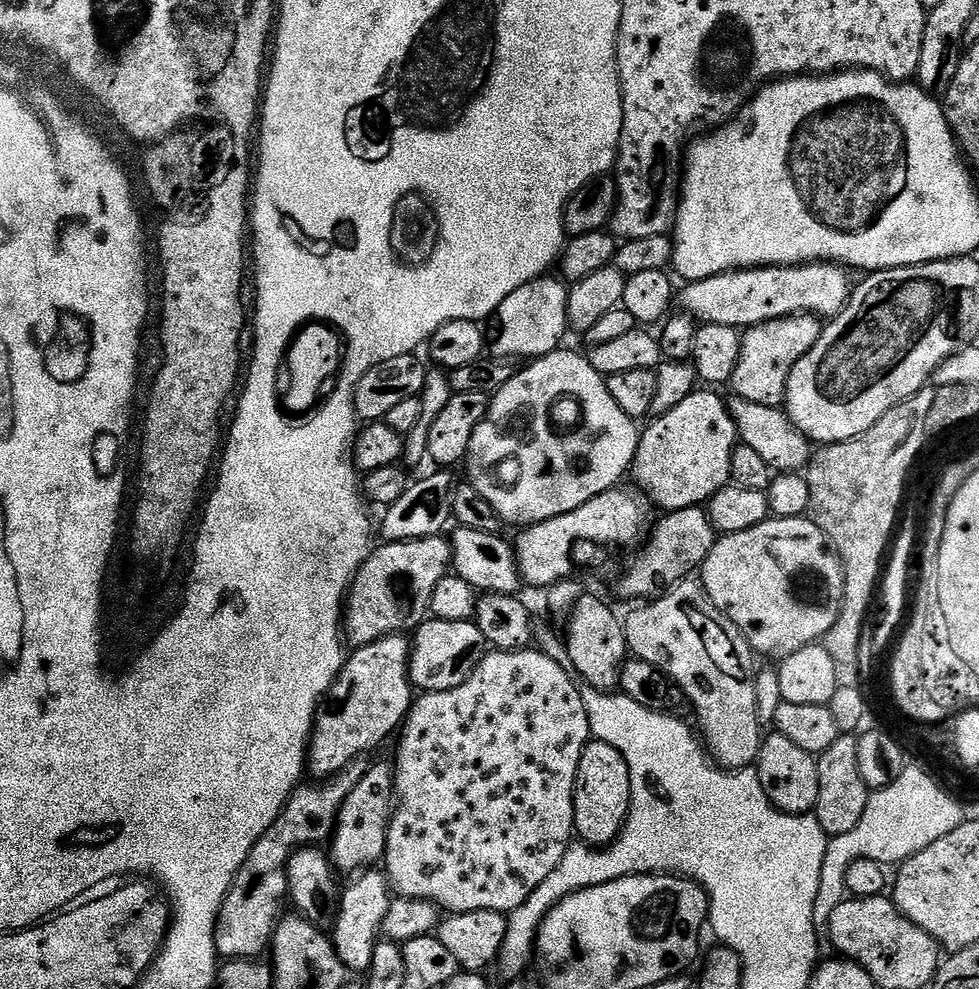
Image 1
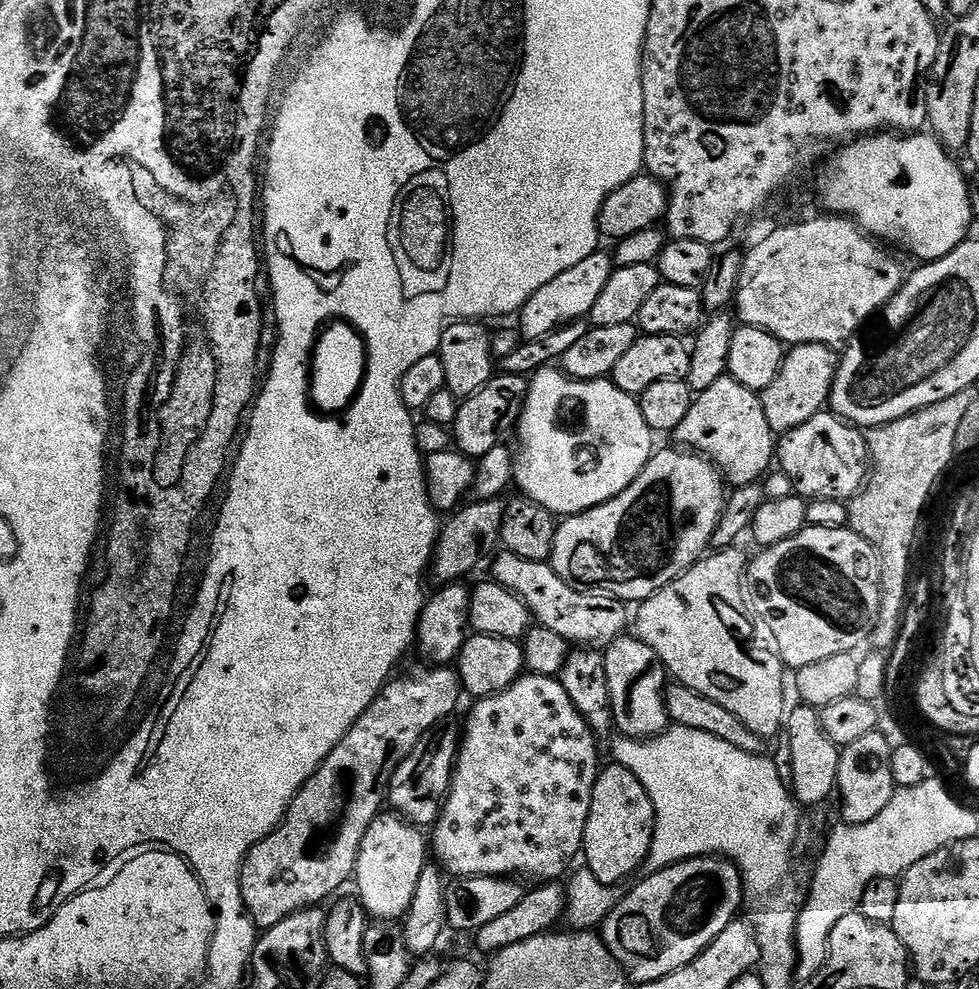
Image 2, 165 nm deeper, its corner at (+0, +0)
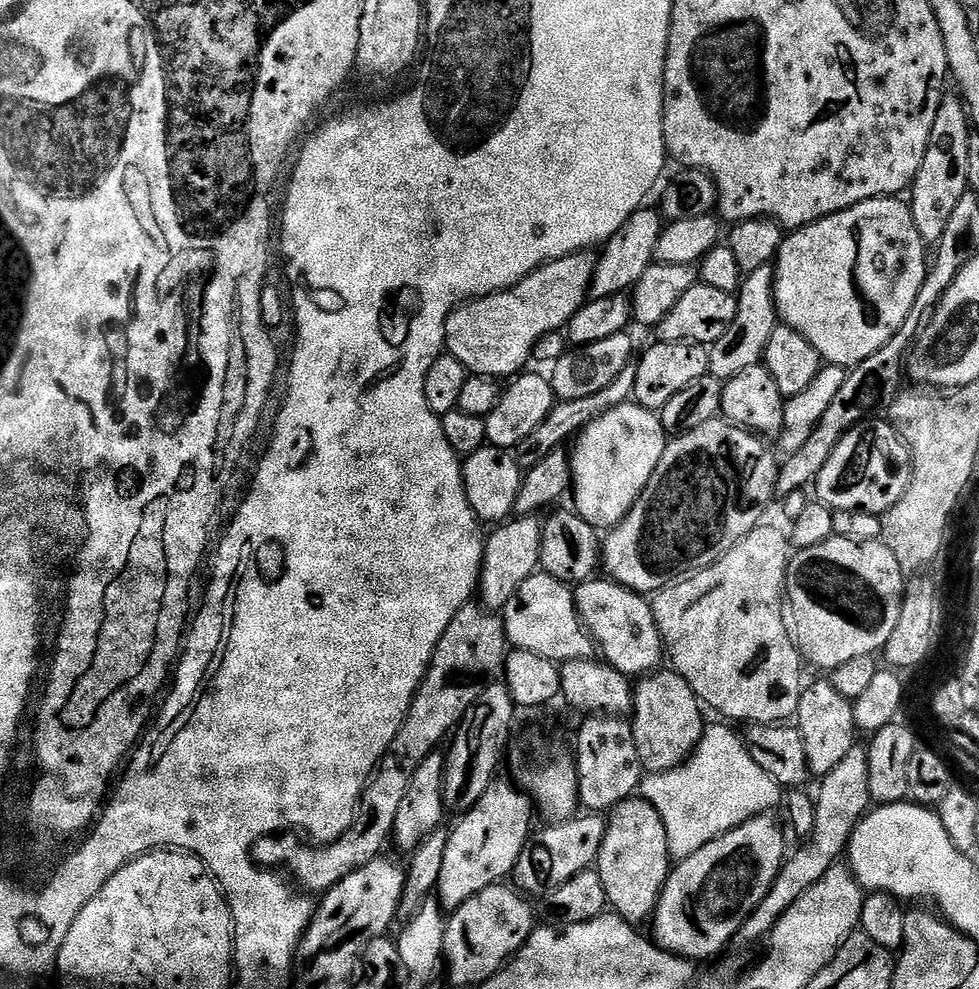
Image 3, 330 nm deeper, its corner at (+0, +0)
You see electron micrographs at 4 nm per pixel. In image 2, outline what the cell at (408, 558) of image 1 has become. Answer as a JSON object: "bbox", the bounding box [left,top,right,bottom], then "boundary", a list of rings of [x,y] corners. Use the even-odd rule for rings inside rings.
{"bbox":[430,498,504,582],"boundary":[[[497,498],[494,500],[476,500],[475,502],[468,502],[463,505],[459,510],[451,513],[443,521],[440,538],[436,542],[436,551],[432,557],[430,565],[431,575],[437,576],[440,582],[460,582],[468,576],[480,564],[480,559],[483,558],[487,552],[495,553],[498,545],[500,544],[500,523],[504,517],[503,499]]]}

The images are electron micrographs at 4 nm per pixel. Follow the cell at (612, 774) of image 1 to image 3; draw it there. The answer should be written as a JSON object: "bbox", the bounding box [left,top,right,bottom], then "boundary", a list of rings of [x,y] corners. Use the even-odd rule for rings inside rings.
{"bbox":[594,794,670,926],"boundary":[[[633,794],[607,813],[602,846],[594,869],[601,876],[607,907],[626,923],[640,926],[656,911],[656,903],[668,880],[670,857],[666,826],[662,826],[658,810],[654,810],[643,795]]]}

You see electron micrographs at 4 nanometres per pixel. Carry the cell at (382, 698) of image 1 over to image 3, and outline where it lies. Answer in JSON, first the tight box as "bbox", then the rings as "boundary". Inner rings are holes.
{"bbox":[478,515,542,610],"boundary":[[[535,515],[509,519],[487,533],[478,581],[478,596],[481,596],[479,599],[485,609],[503,610],[506,602],[510,602],[510,598],[518,590],[518,586],[522,586],[526,578],[537,572],[540,568],[541,538],[542,524]]]}

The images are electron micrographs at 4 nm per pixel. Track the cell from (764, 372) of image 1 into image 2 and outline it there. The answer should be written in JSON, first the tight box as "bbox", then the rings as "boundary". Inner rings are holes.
{"bbox":[759,344,838,434],"boundary":[[[798,344],[787,349],[784,361],[774,382],[764,392],[759,393],[762,410],[766,410],[766,422],[770,422],[773,433],[783,434],[797,428],[802,422],[810,422],[814,414],[825,411],[832,393],[832,382],[836,377],[838,356],[827,344]]]}

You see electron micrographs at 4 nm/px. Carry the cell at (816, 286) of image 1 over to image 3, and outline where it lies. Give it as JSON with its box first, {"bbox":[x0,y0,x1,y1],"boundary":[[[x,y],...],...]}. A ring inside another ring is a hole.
{"bbox":[772,196,929,370],"boundary":[[[881,196],[878,200],[858,202],[858,206],[850,206],[838,214],[830,214],[818,222],[807,224],[805,228],[789,231],[781,239],[780,249],[776,251],[772,278],[772,293],[776,303],[777,317],[787,327],[793,328],[798,334],[802,334],[802,338],[806,338],[806,342],[810,342],[810,346],[814,346],[814,350],[818,350],[821,361],[825,365],[851,370],[857,364],[866,362],[866,358],[878,354],[878,350],[882,350],[882,346],[886,346],[891,342],[894,334],[898,334],[898,330],[907,322],[908,315],[912,312],[914,302],[918,298],[918,290],[922,290],[922,282],[924,281],[924,275],[929,270],[929,265],[926,260],[924,264],[926,245],[924,239],[918,234],[918,226],[914,226],[912,209],[905,201],[904,204],[902,201],[903,199],[900,198]]]}

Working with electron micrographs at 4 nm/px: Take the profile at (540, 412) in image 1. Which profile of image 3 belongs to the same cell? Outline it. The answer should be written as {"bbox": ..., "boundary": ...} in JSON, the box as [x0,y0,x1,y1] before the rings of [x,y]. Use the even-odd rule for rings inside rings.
{"bbox":[570,402,666,530],"boundary":[[[635,402],[619,404],[606,414],[594,418],[575,437],[570,448],[570,496],[576,499],[574,511],[597,530],[611,530],[626,518],[628,511],[638,502],[650,474],[658,470],[666,443],[666,433],[657,413],[646,410]]]}

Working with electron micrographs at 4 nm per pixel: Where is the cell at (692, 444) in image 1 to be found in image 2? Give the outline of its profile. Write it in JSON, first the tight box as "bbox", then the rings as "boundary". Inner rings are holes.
{"bbox":[674,374,778,488],"boundary":[[[727,374],[720,376],[714,386],[710,386],[693,399],[690,412],[686,414],[686,418],[682,418],[675,430],[674,439],[677,440],[677,445],[707,456],[724,473],[727,483],[736,488],[757,483],[773,467],[774,457],[778,452],[778,440],[770,422],[766,422],[766,410],[762,410],[759,395]]]}

